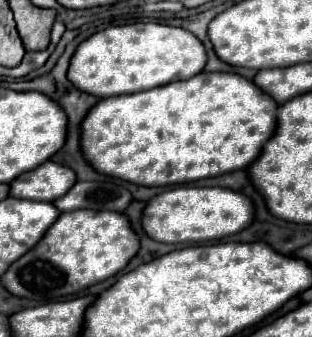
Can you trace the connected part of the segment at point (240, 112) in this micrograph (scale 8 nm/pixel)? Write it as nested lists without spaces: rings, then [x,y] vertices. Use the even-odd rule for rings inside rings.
[[[202,71],[186,81],[174,81],[134,95],[118,95],[98,101],[80,123],[80,149],[96,173],[144,187],[180,185],[246,169],[274,133],[276,111],[278,105],[252,81],[234,73]]]

